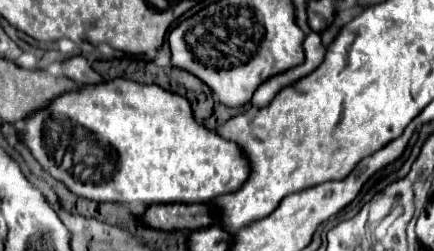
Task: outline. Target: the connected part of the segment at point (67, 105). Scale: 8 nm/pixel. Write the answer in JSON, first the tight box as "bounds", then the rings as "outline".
{"bounds":[20,80,250,206],"outline":[[[110,80],[110,82],[102,82],[96,86],[82,86],[82,90],[78,92],[66,92],[62,96],[58,96],[56,100],[50,102],[50,106],[46,106],[40,112],[34,112],[28,118],[28,128],[22,132],[20,136],[24,140],[24,144],[30,148],[32,156],[42,164],[44,170],[48,170],[56,180],[64,182],[76,196],[84,196],[88,200],[96,200],[96,202],[144,202],[148,206],[152,204],[202,204],[202,202],[212,202],[214,198],[222,196],[222,194],[230,194],[240,190],[240,186],[248,180],[250,174],[250,162],[244,156],[242,148],[226,138],[222,138],[218,132],[212,132],[208,128],[204,128],[200,122],[196,122],[190,102],[184,96],[172,94],[168,90],[162,90],[160,86],[154,84],[138,84],[138,82],[130,82],[130,80]]]}

